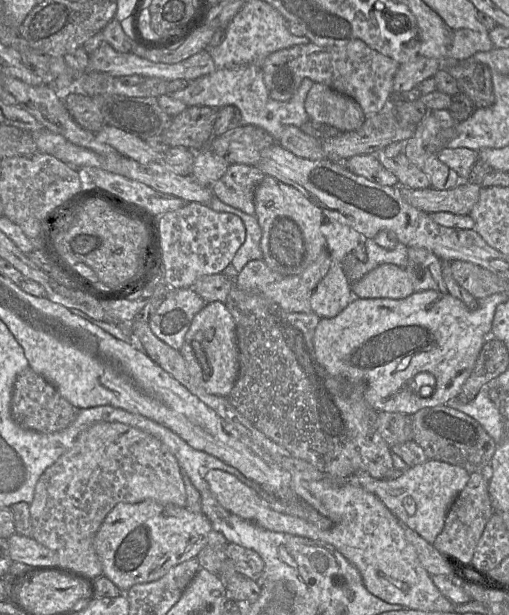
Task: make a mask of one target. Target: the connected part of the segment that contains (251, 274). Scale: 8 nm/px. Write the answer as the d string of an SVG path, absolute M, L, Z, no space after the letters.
M327 250L302 273L292 276L284 276L275 272L263 259L256 259L249 261L243 267L235 279L235 284L237 288L241 290L254 291L263 294L287 312L311 313L310 297L321 280L327 275L330 267L331 257Z

